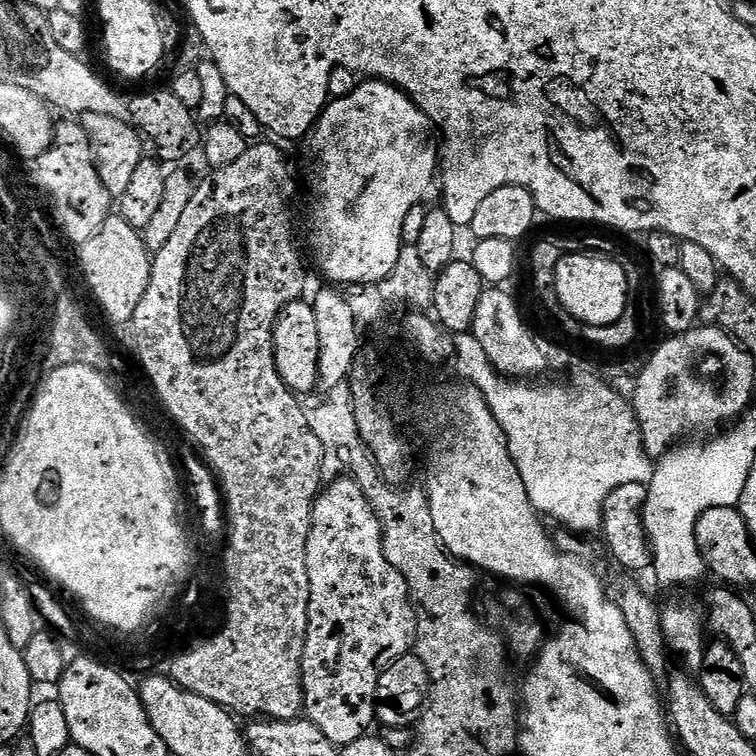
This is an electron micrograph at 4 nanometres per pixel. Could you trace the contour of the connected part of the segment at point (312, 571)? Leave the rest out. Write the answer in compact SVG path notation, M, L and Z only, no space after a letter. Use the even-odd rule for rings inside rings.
M351 478L336 480L327 488L328 485L317 495L316 502L312 506L310 527L304 541L304 572L308 576L308 621L305 624L302 638L302 648L304 644L304 672L300 688L304 697L304 714L307 721L317 727L327 742L335 746L343 746L361 739L365 735L365 726L373 721L375 715L373 704L375 703L378 678L388 665L400 659L413 647L414 620L408 617L408 604L410 605L408 584L398 570L394 570L388 565L388 560L384 557L382 525L375 512L373 512L371 504L365 498L364 491Z

